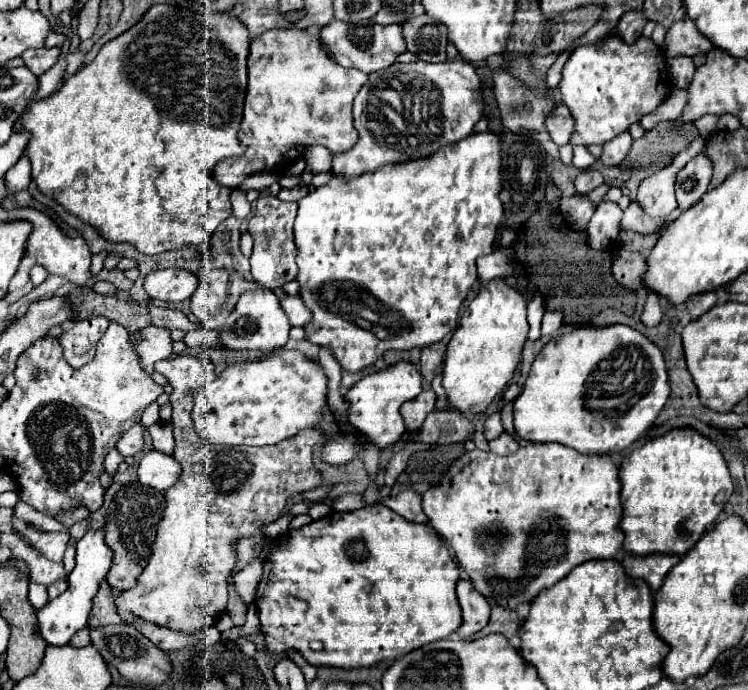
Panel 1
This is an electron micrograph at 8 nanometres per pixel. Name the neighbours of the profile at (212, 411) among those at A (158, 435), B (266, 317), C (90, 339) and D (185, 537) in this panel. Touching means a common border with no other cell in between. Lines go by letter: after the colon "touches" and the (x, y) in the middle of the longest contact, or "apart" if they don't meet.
A: apart
B: touches (274, 349)
C: apart
D: touches (239, 444)

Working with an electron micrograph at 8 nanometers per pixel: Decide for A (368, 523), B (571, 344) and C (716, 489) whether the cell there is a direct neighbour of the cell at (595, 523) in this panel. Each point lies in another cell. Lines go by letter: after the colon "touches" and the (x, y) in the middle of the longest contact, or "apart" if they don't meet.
A: touches (445, 544)
B: touches (572, 448)
C: touches (622, 506)

